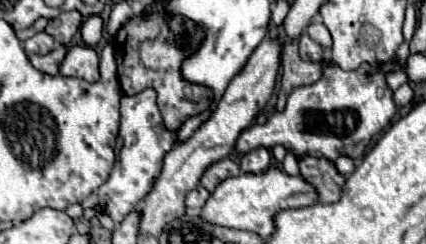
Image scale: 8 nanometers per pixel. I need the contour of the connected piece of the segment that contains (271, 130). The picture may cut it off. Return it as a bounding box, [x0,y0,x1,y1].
[235,60,397,162]

